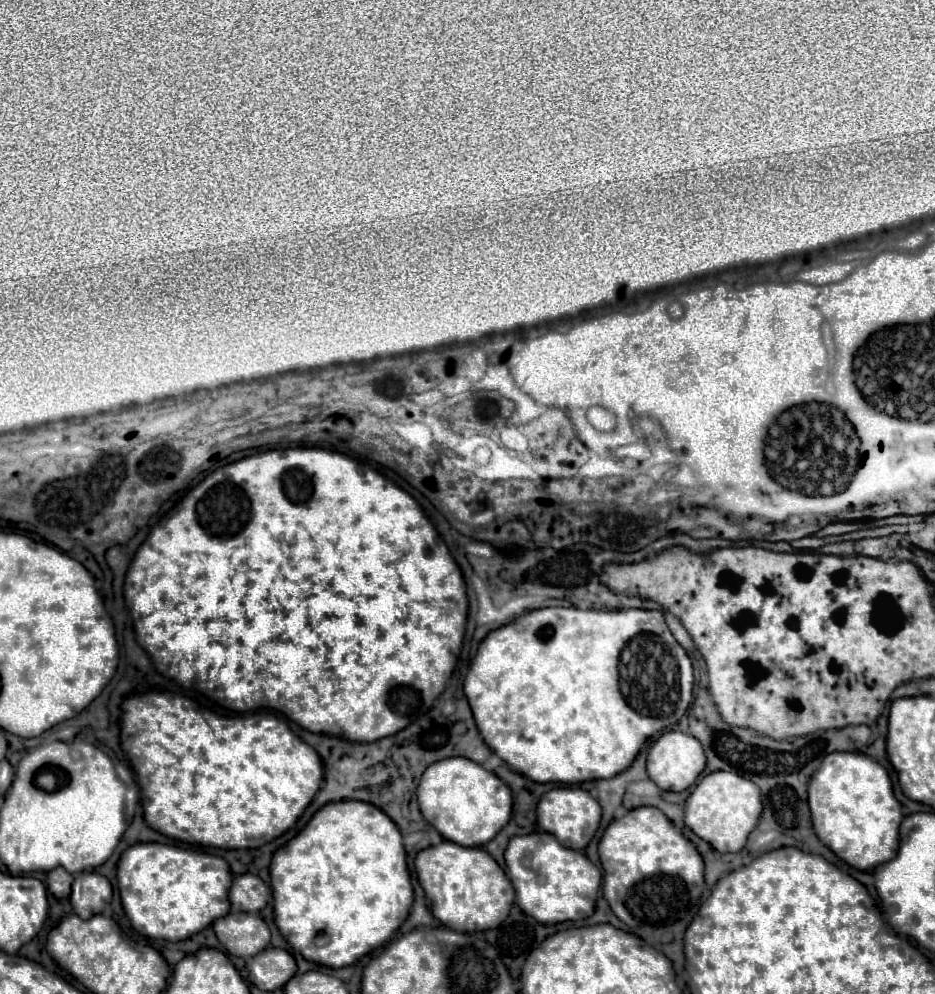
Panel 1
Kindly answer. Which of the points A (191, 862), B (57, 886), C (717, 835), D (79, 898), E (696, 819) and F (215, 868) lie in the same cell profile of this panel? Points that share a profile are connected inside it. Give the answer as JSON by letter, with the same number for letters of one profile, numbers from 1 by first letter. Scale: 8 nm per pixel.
{"A":1,"B":2,"C":3,"D":4,"E":3,"F":1}

